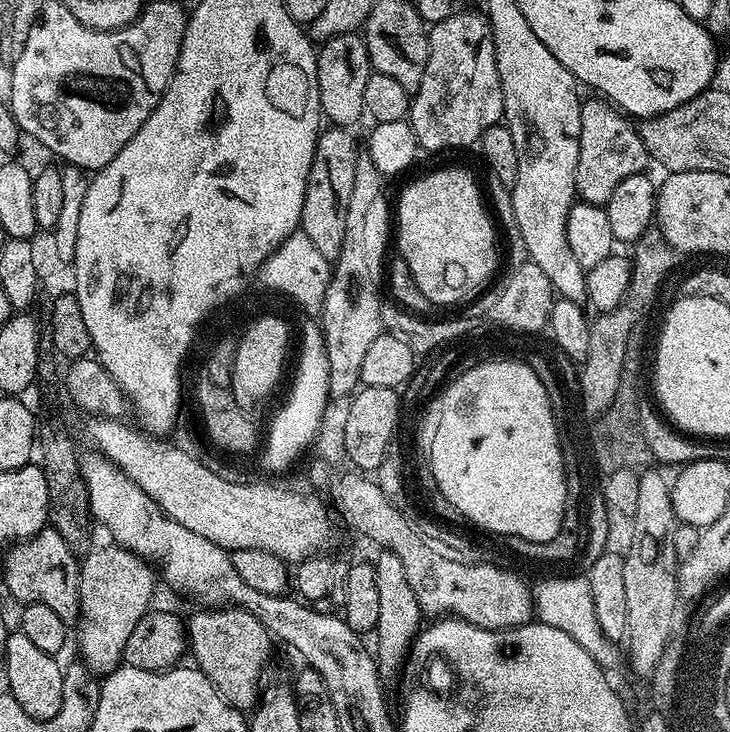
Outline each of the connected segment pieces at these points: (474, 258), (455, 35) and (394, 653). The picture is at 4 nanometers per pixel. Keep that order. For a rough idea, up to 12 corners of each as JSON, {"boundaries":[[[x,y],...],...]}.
{"boundaries":[[[464,168],[401,194],[394,244],[431,304],[475,297],[496,230]],[[487,15],[431,25],[416,143],[475,145],[504,95]],[[397,554],[374,560],[380,610],[374,658],[383,679],[405,667],[421,629]]]}

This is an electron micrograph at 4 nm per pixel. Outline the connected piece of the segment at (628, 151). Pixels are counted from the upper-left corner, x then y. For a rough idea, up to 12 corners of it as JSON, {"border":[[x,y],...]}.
{"border":[[603,98],[580,105],[576,194],[603,206],[647,169],[637,125]]}

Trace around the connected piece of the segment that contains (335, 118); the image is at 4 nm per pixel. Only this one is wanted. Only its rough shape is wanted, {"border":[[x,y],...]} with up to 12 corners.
{"border":[[338,34],[316,54],[318,98],[329,125],[365,115],[373,74],[363,35]]}

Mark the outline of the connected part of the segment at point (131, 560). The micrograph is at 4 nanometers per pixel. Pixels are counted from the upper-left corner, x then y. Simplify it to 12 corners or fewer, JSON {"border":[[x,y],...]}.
{"border":[[115,542],[78,564],[74,640],[93,674],[121,667],[158,576]]}

